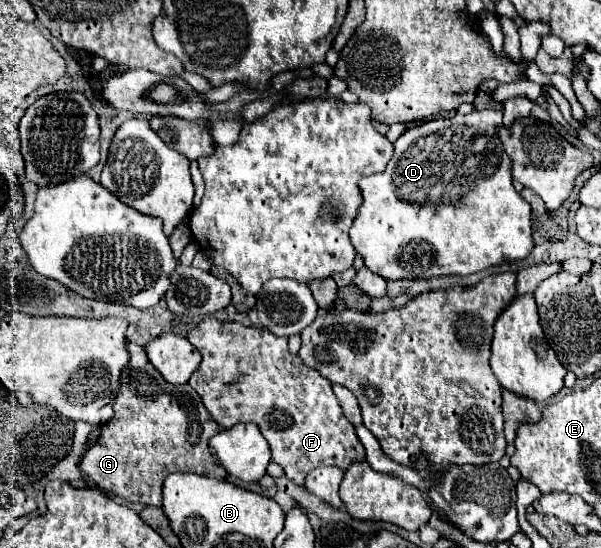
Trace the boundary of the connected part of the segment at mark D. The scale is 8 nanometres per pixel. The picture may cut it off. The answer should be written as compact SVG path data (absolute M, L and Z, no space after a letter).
M471 112L471 114L465 114L465 116L461 116L461 114L455 114L455 116L447 116L447 118L437 118L437 120L431 120L431 122L425 122L425 124L421 124L421 126L417 126L417 128L411 128L411 130L407 130L399 140L397 140L397 146L395 146L395 158L391 158L391 162L387 164L387 168L385 168L385 172L381 172L381 174L375 174L375 176L367 176L367 178L363 178L363 182L359 182L359 186L361 186L361 190L363 190L363 206L361 206L361 210L359 210L359 214L357 214L357 220L355 220L355 224L351 226L351 242L355 244L355 250L357 250L357 254L361 254L363 258L365 258L365 266L371 270L371 272L375 272L375 274L379 274L379 276L383 276L383 278L387 278L387 280L403 280L403 278L433 278L433 276L447 276L447 274L459 274L459 276L467 276L467 274L475 274L475 272L481 272L481 270L485 270L487 266L497 266L497 264L501 264L501 262L513 262L513 260L523 260L523 258L527 258L529 254L531 254L531 250L533 250L533 238L531 238L531 206L521 198L521 194L517 194L515 192L515 188L513 188L513 184L511 184L511 176L509 176L509 168L511 168L511 160L507 158L507 154L505 154L505 150L503 150L503 146L499 144L499 138L497 138L497 134L495 134L495 128L499 126L499 124L495 124L495 126L489 126L487 122L485 122L485 116L483 118L479 118L481 114L485 114L485 112Z

